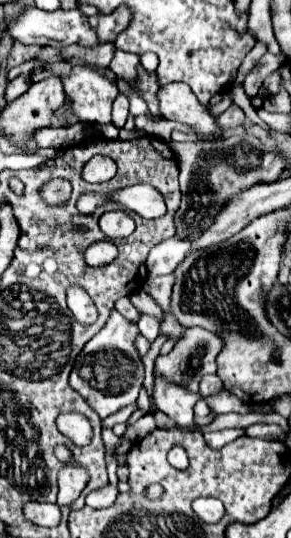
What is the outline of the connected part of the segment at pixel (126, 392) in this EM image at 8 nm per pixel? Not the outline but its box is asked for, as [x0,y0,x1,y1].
[69,311,143,419]

